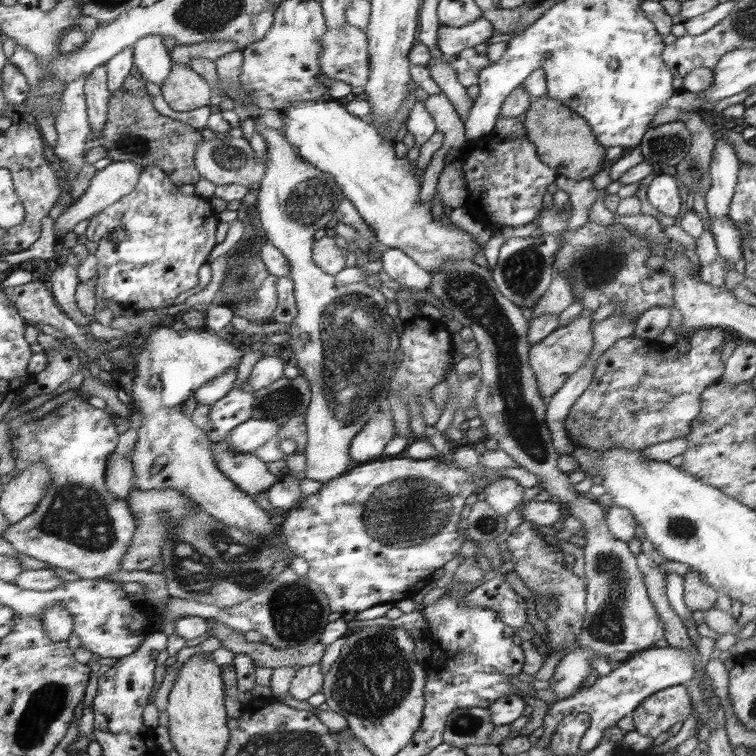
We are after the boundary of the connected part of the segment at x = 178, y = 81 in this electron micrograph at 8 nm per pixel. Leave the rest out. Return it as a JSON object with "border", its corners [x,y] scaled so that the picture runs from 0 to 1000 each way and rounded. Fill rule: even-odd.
{"border":[[[229,82],[225,99],[218,106],[212,112],[214,128],[229,146],[250,148],[278,138],[279,111],[251,87]]]}

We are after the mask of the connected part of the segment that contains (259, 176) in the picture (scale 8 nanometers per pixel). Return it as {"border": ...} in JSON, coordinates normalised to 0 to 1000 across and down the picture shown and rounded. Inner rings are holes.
{"border":[[[300,176],[299,179],[291,177],[280,185],[270,185],[259,196],[258,214],[265,234],[287,246],[315,243],[335,249],[344,246],[351,235],[354,205],[349,204],[347,210],[339,210],[339,200],[323,181],[311,183]]]}

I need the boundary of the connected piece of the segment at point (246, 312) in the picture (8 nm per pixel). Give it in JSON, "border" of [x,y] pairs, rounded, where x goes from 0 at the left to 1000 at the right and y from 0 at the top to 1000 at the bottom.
{"border":[[[354,364],[336,388],[336,398],[317,398],[312,403],[304,403],[306,409],[315,418],[320,418],[336,429],[354,427],[366,406],[365,369],[368,366],[370,365]]]}

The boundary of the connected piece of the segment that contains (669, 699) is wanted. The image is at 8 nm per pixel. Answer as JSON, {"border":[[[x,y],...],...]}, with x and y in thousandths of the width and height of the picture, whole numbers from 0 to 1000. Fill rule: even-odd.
{"border":[[[909,906],[886,907],[857,921],[837,942],[841,968],[868,976],[918,944]]]}

